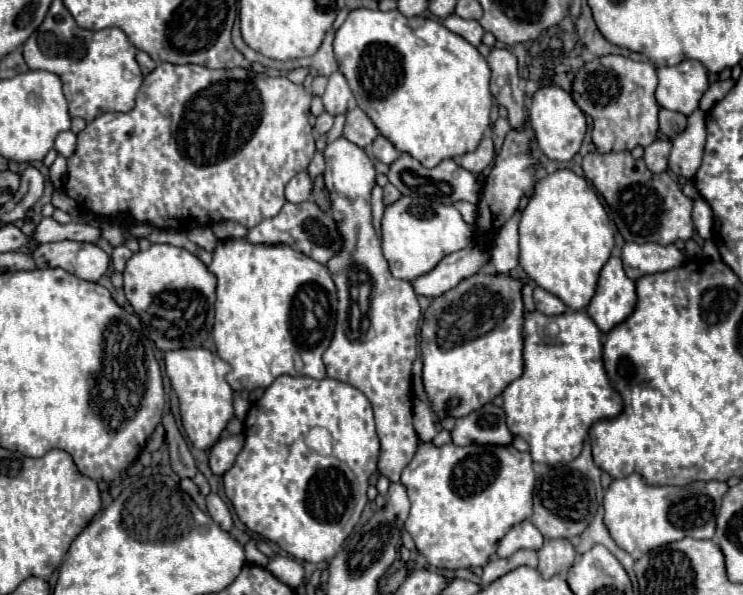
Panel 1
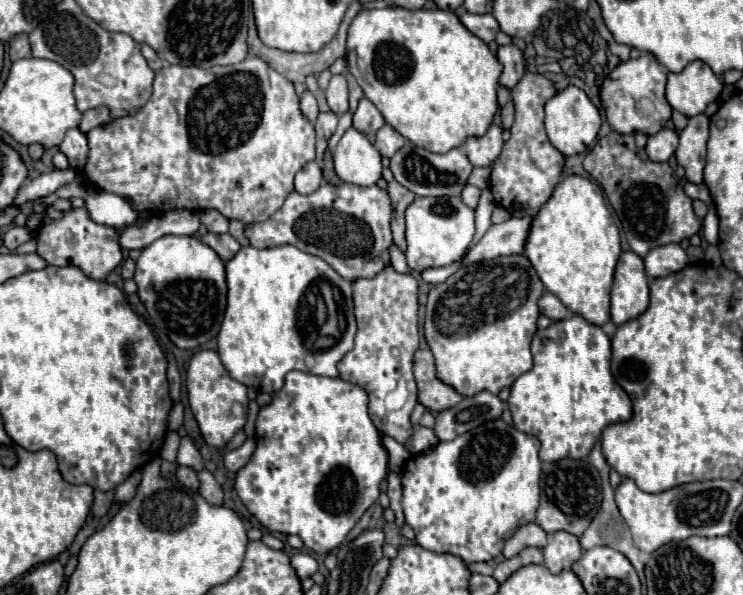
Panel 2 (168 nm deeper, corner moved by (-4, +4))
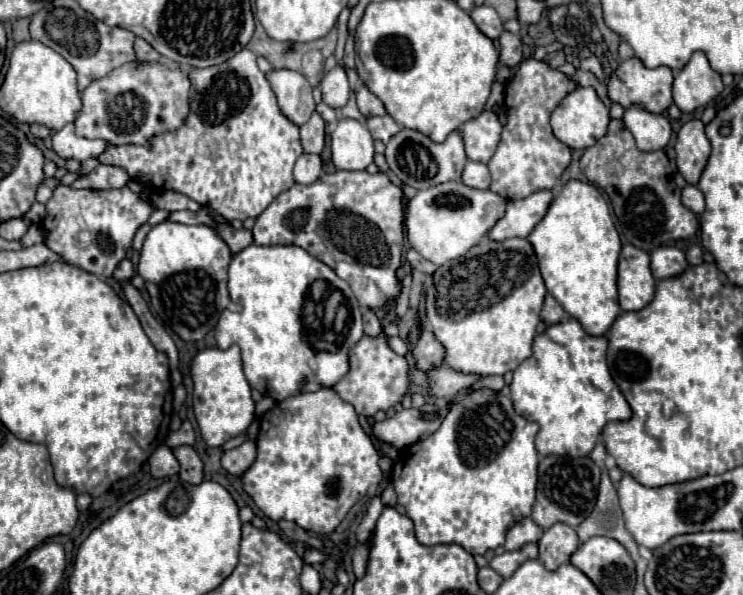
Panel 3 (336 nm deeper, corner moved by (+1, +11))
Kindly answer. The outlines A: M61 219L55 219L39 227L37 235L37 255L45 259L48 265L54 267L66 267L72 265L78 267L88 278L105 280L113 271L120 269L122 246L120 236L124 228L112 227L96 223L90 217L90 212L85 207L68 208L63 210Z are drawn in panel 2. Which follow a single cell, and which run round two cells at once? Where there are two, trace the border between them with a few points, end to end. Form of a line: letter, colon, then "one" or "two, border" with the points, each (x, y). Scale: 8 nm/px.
A: one

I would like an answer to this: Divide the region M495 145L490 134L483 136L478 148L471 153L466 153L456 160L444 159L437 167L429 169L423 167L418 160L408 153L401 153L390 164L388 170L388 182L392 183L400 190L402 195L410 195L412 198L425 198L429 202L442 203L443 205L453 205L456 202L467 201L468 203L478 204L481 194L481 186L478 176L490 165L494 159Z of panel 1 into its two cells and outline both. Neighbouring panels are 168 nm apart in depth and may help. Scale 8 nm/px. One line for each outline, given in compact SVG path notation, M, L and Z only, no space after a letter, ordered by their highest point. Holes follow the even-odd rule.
M490 134L483 136L481 139L478 148L471 153L466 153L461 156L461 158L457 159L460 166L464 167L470 171L470 173L474 173L474 175L479 176L482 174L482 171L490 165L490 162L494 159L495 155L495 145L492 141L492 137Z
M401 153L398 159L390 164L389 168L388 182L399 189L402 195L410 195L412 198L425 198L429 202L453 206L454 203L460 201L478 204L478 200L480 200L482 183L478 176L464 169L456 160L444 159L437 167L429 169L423 167L418 160L408 153Z

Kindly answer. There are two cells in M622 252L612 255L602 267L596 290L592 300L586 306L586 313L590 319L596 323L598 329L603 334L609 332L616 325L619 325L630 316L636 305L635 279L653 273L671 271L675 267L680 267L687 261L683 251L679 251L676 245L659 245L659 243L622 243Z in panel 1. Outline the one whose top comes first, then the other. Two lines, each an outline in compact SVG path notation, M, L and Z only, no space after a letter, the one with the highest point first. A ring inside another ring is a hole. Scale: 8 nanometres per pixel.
M622 243L622 252L618 256L622 260L626 276L632 280L653 273L671 271L687 261L683 251L676 245L659 245L659 243Z
M614 254L602 267L594 296L585 310L605 334L630 316L636 300L635 280L626 276L622 260Z

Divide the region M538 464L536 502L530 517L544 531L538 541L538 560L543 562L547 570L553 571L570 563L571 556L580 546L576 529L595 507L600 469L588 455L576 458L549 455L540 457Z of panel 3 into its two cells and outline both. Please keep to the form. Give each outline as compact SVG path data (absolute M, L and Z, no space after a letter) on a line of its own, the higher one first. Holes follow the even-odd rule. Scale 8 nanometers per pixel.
M549 455L540 457L539 478L536 485L536 502L531 511L531 520L540 528L550 528L552 524L563 523L577 529L593 511L600 484L600 469L595 461L587 456L568 457Z
M563 523L552 524L538 541L538 560L543 562L547 570L556 570L570 563L571 556L579 546L576 529Z

